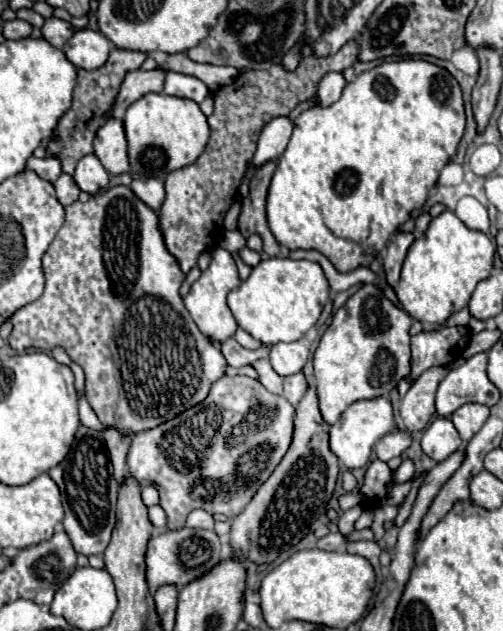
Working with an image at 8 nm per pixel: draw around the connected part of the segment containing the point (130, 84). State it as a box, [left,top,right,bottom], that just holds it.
[114,67,166,117]

